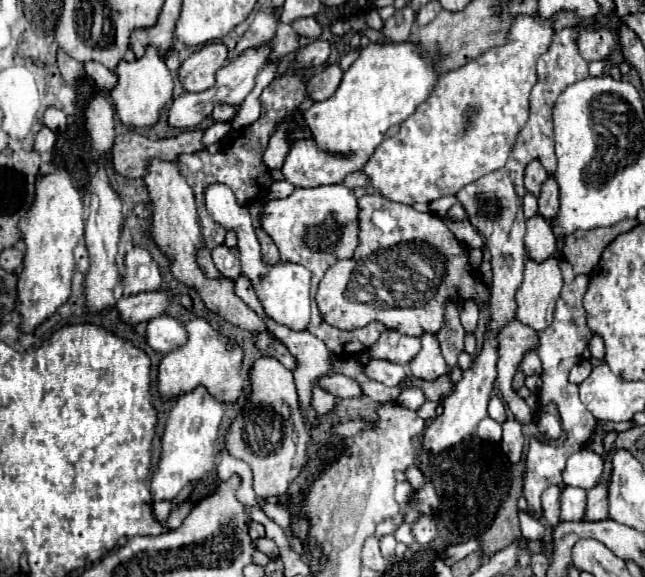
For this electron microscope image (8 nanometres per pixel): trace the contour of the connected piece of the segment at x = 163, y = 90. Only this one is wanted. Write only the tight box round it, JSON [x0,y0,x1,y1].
[110,47,176,129]

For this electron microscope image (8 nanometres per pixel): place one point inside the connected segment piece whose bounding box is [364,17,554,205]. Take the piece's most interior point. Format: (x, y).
(467, 128)

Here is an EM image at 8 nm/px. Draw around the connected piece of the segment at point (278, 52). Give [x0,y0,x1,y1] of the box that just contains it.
[268,23,298,61]

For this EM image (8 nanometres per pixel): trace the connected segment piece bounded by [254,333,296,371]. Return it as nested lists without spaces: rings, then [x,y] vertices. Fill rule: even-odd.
[[[254,333],[254,343],[260,349],[262,355],[268,357],[276,357],[284,367],[288,367],[290,371],[296,369],[296,359],[292,357],[292,353],[286,349],[284,343],[276,341],[274,337],[270,337],[268,333]]]

